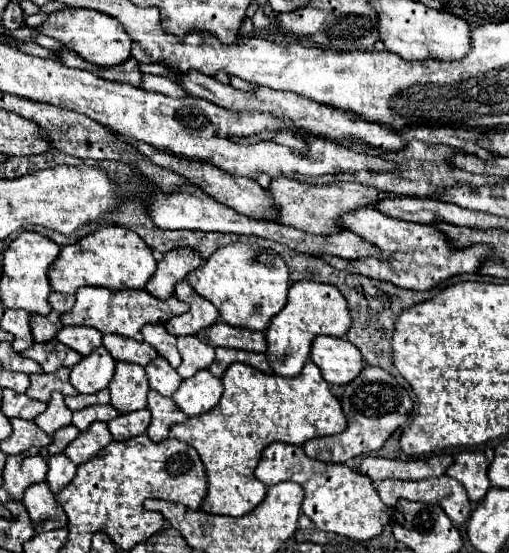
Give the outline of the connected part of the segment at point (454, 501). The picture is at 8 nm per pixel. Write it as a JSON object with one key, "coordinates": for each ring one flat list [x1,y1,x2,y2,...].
{"coordinates":[[449,475,421,479,421,481,387,479,377,485,377,491,385,505,395,505,399,499,439,503,441,509,449,515,449,519,457,525,467,523,473,511,465,487,457,479,451,479]]}

